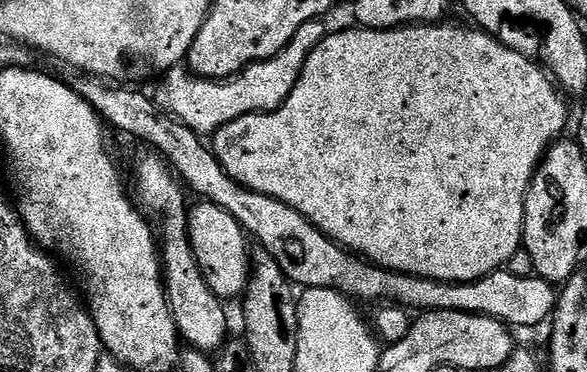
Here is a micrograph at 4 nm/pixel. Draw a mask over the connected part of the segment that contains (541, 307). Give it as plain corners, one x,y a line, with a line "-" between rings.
85,74
79,75
77,77
78,84
76,83
76,91
80,93
82,97
85,98
87,102
90,103
93,108
96,109
98,115
102,117
103,121
111,129
115,128
118,132
123,132
126,136
131,136
134,140
143,140
144,143
147,144
147,149
153,150
157,155
161,156
163,160
166,161
167,165
176,173
179,181
191,193
194,192
198,195
198,198
201,198
203,201
209,202
211,204
215,204
216,206
220,206
220,210
226,210
228,214
232,214
232,218
236,218
236,222
240,222
240,226
242,227
242,231
245,232
252,240
255,245
259,248
263,248
264,250
268,250
268,254
272,254
272,258
276,262
276,266
280,266
280,270
286,276
287,280
290,281
291,285
297,286
299,289
305,290
307,288
334,288
336,291
341,292
343,296
349,298
351,301
359,302
358,300
386,300
387,305
397,306
403,310
411,310
410,308
415,308
415,313
425,314
428,312
467,312
468,314
476,314
477,316
487,316
488,318
496,318
501,324
509,326
511,329
517,330
517,328
534,328
537,324
542,324
551,319
554,315
555,308
558,307
558,298
559,293
556,291
555,285
551,284
550,281
542,279
541,276
535,274
533,276
517,276
516,274
512,274
508,270
499,270
493,272
492,274
488,274
484,278
480,278
479,280
473,280
470,284
439,284
432,280
425,280
422,276
407,276
400,272
391,272
387,269
380,268
377,266
371,266
367,261
363,260
361,256
337,245
334,241
329,240
323,232
319,231
317,227
310,220
304,218
300,215
299,212
295,208
290,208
284,202
280,202
276,198
272,198
268,194
260,194
259,192
249,192
246,188
241,188
233,178
231,178
227,172
223,172
222,168
219,166
217,160
214,159
213,151
209,147
206,148
202,145
203,137
199,135
199,133
194,132
191,128
184,126
181,122
174,119
173,116
169,114
160,114
160,109
155,103
153,99
150,100
145,96
142,92
133,92
130,88
118,88
122,86
115,86
113,83
107,82
102,78
95,78
92,76
87,76

